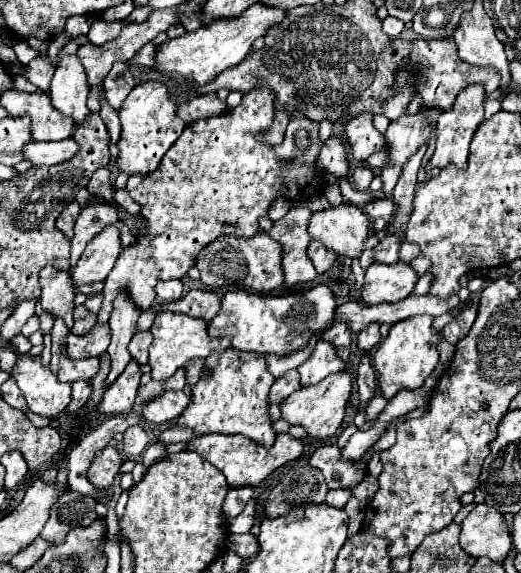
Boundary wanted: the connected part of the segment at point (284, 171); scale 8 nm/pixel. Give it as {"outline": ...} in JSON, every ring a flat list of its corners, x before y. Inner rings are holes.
{"outline":[[250,90,236,108,188,124,152,174,134,174,128,178,126,190,142,208,138,216,144,220,144,228,138,230,134,244,122,248,114,270,104,282,104,304,98,312,98,322,108,322,112,300,120,288,128,290,136,306,148,310,154,304,156,282,160,278,172,280,186,276,196,264,200,250,218,236,226,236,224,226,236,228,232,236,252,238,260,230,260,218,268,216,276,198,306,202,324,190,324,176,316,168,322,148,318,122,292,112,282,146,272,148,258,142,256,134,272,124,274,114,276,98,272,90],[298,128,310,132,312,144,306,152,300,152,294,144,294,132]]}

